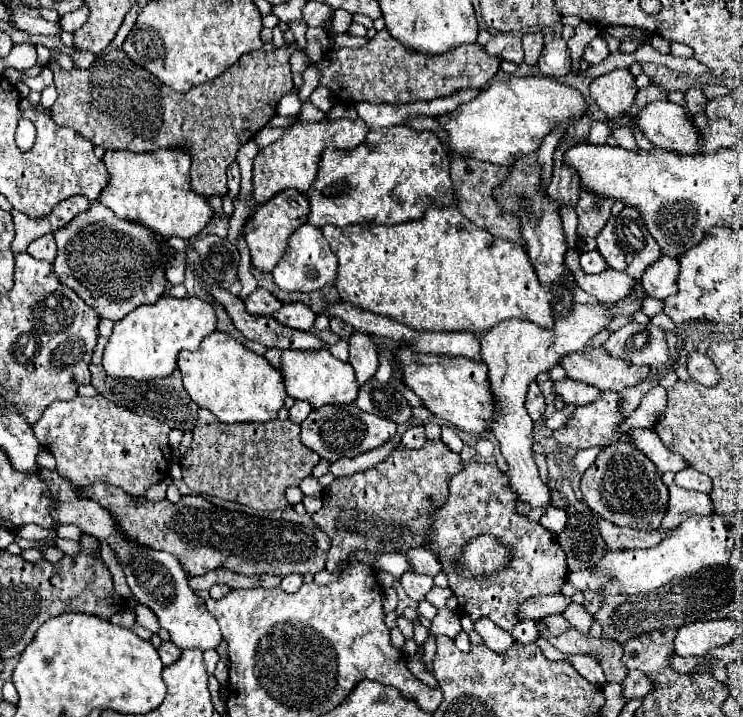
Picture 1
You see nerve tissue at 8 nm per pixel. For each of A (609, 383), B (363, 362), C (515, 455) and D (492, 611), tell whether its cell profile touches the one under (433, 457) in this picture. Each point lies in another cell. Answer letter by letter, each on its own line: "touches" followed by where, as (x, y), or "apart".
A: apart
B: apart
C: apart
D: touches (444, 503)

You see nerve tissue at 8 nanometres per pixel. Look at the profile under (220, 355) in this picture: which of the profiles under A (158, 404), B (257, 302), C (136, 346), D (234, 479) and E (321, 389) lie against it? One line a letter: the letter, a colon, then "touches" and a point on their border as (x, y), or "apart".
A: touches (188, 393)
B: apart
C: touches (194, 349)
D: touches (234, 422)
E: touches (282, 381)

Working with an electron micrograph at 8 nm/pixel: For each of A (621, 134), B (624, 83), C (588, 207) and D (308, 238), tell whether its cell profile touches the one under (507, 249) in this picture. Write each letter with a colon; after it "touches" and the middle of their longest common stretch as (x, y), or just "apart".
A: apart
B: apart
C: apart
D: touches (333, 253)

